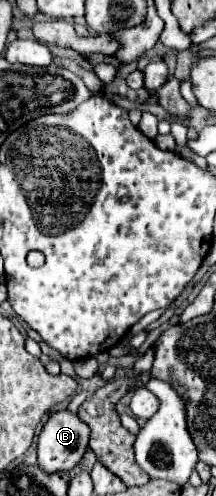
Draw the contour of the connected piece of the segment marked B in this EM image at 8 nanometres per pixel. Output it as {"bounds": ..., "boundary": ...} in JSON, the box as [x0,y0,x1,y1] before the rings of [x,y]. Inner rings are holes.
{"bounds":[38,411,88,475],"boundary":[[[68,411],[54,413],[38,439],[38,465],[48,475],[72,471],[88,449],[88,425]]]}

